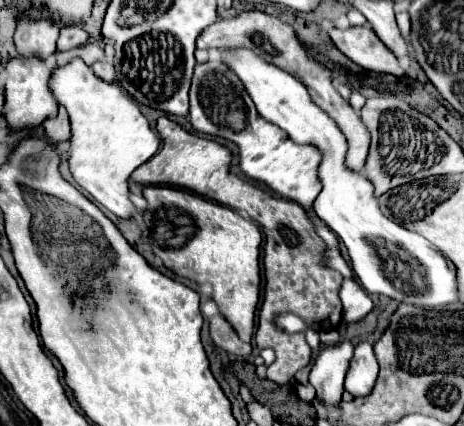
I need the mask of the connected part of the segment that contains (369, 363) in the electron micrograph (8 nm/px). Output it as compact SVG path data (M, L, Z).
M360 342L354 346L354 358L346 376L346 390L352 396L368 396L378 376L378 362L372 344Z

